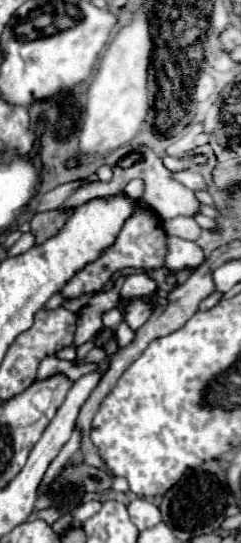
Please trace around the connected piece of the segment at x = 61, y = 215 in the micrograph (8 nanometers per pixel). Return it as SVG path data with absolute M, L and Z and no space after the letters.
M58 207L52 211L44 211L44 213L36 213L30 221L32 225L32 233L36 235L36 245L42 245L46 239L54 237L66 223L66 219L72 215L74 209L66 209L66 207Z

